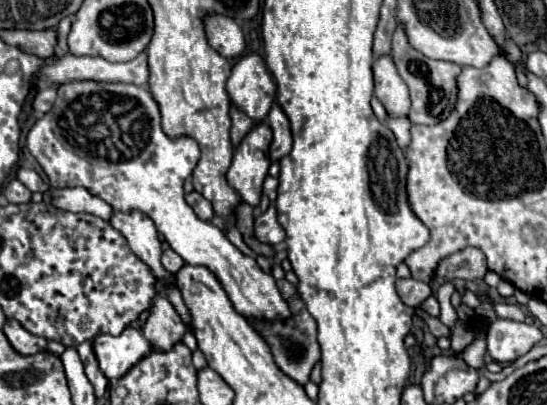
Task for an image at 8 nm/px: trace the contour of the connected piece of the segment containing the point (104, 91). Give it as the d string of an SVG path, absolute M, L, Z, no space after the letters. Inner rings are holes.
M73 81L57 85L57 99L53 109L35 121L27 133L27 147L31 155L39 161L47 173L51 187L85 187L91 195L103 199L117 211L137 209L153 219L157 231L165 237L175 253L179 253L185 263L207 267L223 285L233 309L247 319L269 319L279 321L281 317L291 317L289 303L275 285L275 279L265 273L253 257L243 255L225 233L209 221L197 219L193 209L185 203L183 183L191 177L199 161L199 145L191 137L169 139L161 129L161 115L155 99L145 87L129 83L95 83L95 81Z

